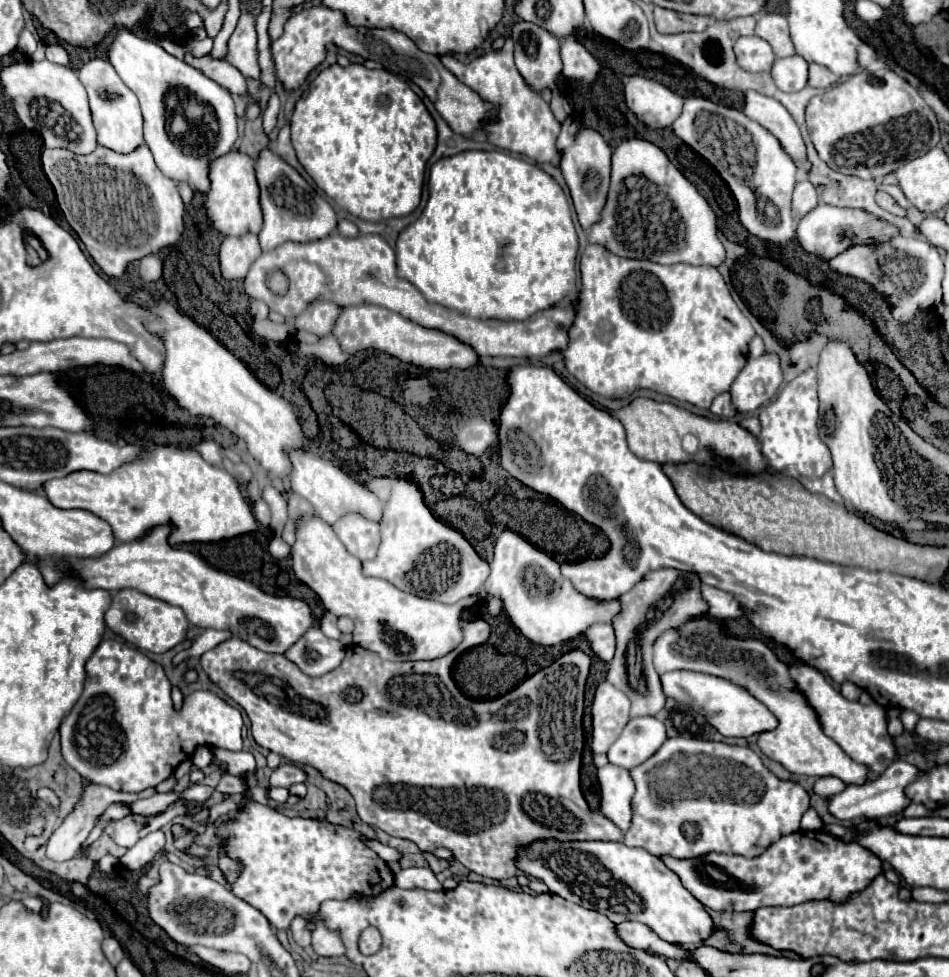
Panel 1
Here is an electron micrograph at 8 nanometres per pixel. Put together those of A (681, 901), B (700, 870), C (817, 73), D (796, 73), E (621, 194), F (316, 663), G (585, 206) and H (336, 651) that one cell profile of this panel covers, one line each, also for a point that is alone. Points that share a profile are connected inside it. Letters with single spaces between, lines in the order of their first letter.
A
B
C
D
E
F H
G

